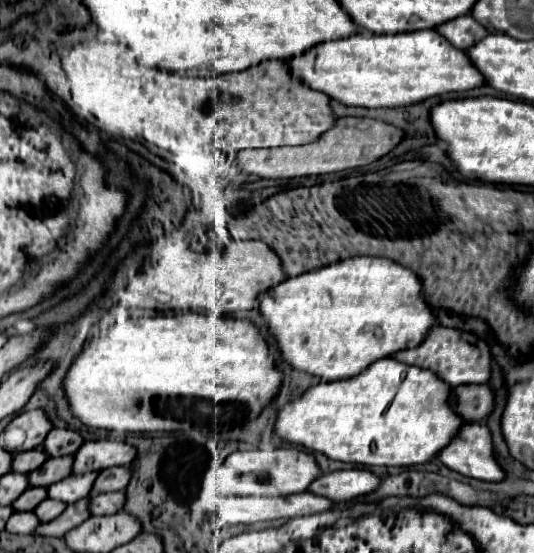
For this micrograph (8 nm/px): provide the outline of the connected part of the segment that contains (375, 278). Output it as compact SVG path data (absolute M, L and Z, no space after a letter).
M349 257L297 277L287 277L281 285L259 293L257 313L263 317L267 333L275 339L283 361L293 369L323 381L355 377L365 365L383 359L397 349L419 345L421 337L437 325L431 307L421 301L421 285L417 285L417 277L395 261L383 257Z

